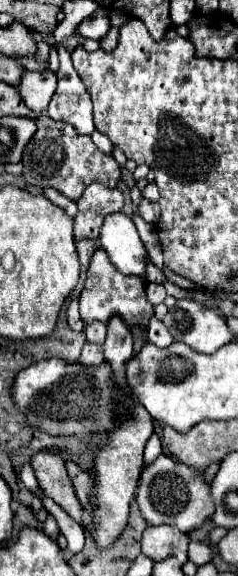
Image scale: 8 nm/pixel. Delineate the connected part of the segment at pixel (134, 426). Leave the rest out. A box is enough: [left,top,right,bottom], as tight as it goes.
[91,407,153,547]

